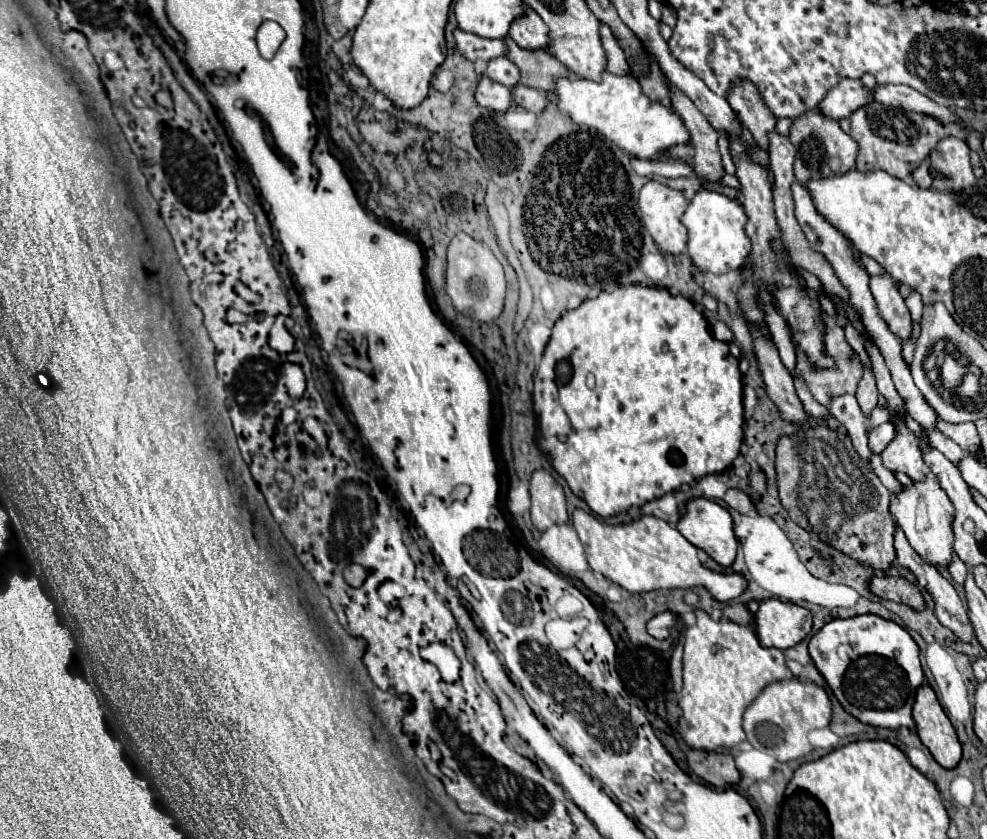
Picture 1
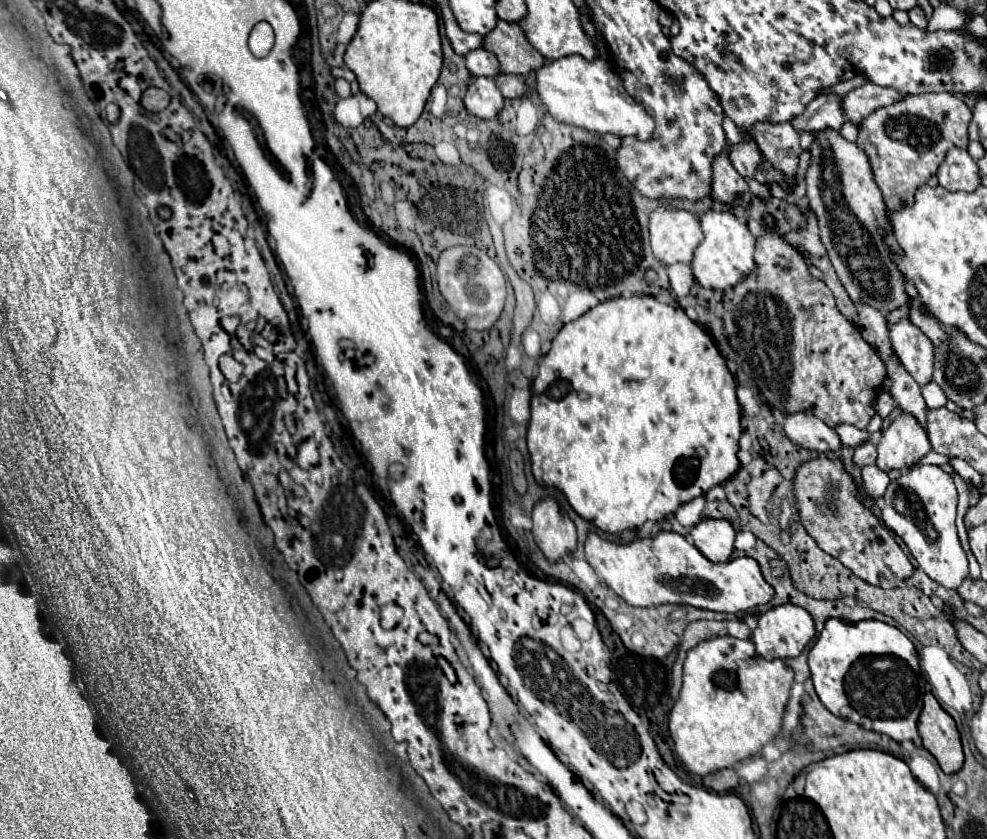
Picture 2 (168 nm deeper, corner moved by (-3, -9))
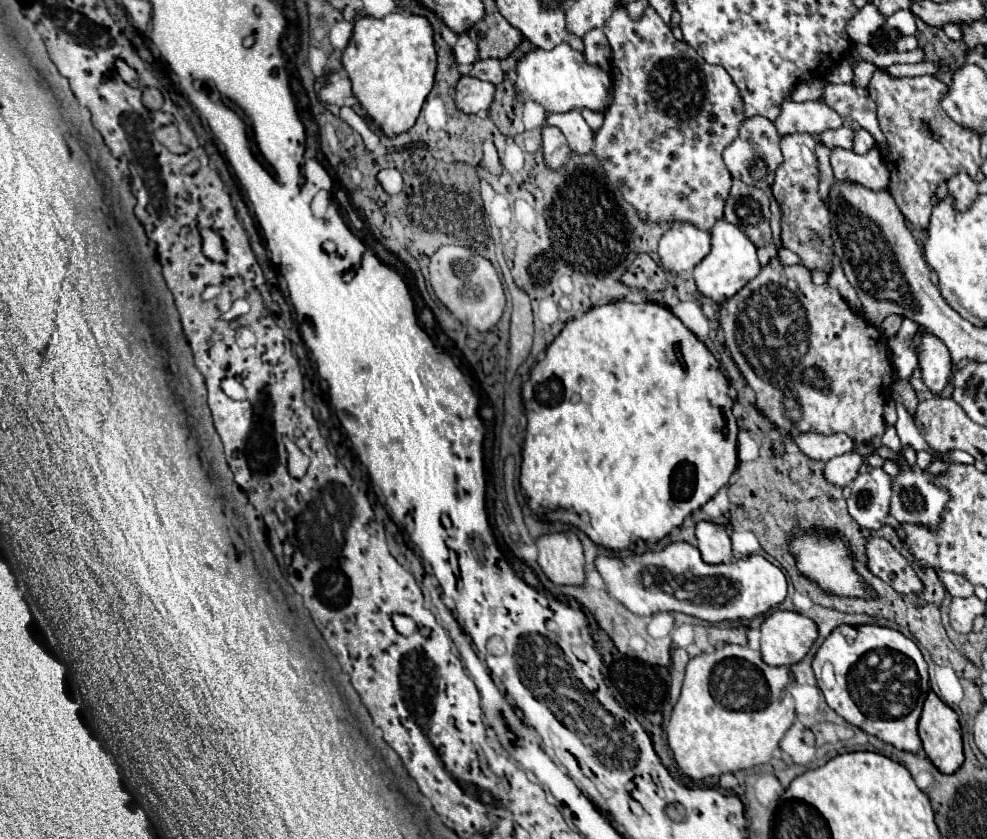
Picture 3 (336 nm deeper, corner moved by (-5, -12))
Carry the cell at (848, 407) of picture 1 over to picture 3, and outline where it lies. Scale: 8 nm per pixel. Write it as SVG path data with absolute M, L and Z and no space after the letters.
M883 468L863 472L853 480L851 494L847 498L849 514L869 530L877 530L885 524L891 498L891 478Z

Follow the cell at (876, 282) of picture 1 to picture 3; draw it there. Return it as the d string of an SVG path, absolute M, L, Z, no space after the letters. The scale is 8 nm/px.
M921 334L921 340L917 344L917 368L921 372L925 386L933 394L939 394L949 380L951 374L949 350L933 334Z

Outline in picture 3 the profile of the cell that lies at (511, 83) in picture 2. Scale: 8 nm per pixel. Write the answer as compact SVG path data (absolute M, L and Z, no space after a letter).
M477 60L471 66L471 76L479 78L479 80L487 80L495 86L505 80L505 72L503 72L499 60Z

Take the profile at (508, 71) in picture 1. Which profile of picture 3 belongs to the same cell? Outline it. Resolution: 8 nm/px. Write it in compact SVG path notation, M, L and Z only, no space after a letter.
M467 34L459 36L459 40L453 48L453 54L457 58L457 64L463 64L463 66L473 66L479 60L477 44L473 44L473 40Z

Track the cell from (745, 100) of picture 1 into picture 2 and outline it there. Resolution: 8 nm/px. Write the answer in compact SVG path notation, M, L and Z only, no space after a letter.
M791 123L779 125L755 125L751 129L755 135L759 149L763 151L765 159L783 173L787 185L795 185L799 155L803 153L799 145L799 133L791 127Z

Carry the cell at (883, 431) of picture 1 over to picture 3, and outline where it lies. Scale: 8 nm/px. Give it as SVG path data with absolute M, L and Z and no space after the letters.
M851 450L851 452L835 456L835 458L831 458L827 462L827 466L825 466L825 478L831 480L833 484L849 486L857 478L857 474L859 474L863 464L865 464L865 456L861 456L859 452Z

